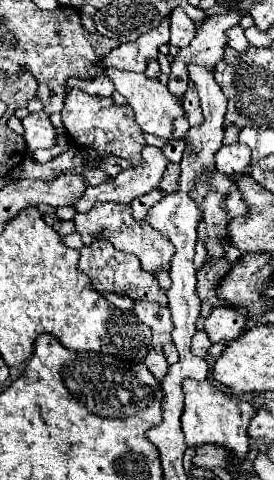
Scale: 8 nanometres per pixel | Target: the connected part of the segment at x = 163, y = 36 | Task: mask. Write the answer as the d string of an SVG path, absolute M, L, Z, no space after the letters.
M164 18L164 22L146 34L142 34L138 40L120 44L116 50L104 56L104 60L98 62L102 68L102 74L106 68L118 68L118 70L130 70L130 72L144 72L146 60L158 56L158 46L168 44L170 38L170 18Z

